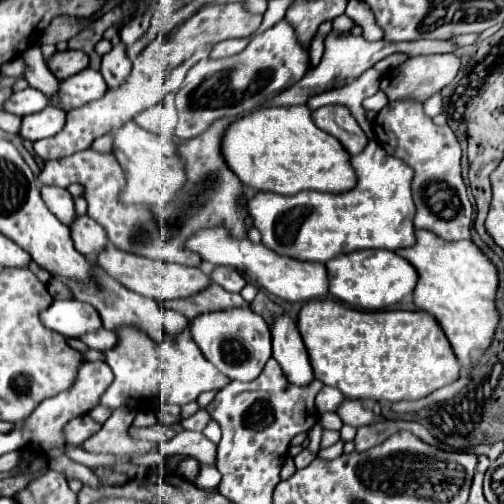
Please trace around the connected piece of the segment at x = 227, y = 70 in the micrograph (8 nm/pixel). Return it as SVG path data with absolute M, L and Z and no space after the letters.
M281 20L273 28L251 38L247 48L229 58L203 58L185 76L181 88L175 94L175 106L179 124L175 136L181 140L203 134L215 120L227 116L239 116L259 108L263 102L277 96L297 84L309 70L309 50L299 44L295 28Z

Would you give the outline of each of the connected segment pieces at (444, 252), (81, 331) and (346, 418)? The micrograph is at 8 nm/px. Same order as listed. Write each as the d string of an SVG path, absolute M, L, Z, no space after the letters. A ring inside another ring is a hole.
M415 230L415 238L417 242L411 248L395 252L417 270L419 280L413 290L413 302L419 310L429 312L437 320L459 364L467 370L471 368L471 354L483 352L491 344L499 322L495 310L495 292L499 284L497 268L471 240L447 242L429 230Z
M55 300L45 312L41 312L41 320L47 328L65 338L81 338L103 326L95 308L79 300Z
M343 400L343 404L339 406L339 412L341 420L345 424L351 424L355 428L363 426L363 424L373 424L375 420L381 420L383 416L375 416L369 408L365 408L361 404L361 400Z

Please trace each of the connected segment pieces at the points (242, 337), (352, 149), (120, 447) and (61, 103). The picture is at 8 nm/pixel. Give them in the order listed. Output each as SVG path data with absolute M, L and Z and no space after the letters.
M227 308L207 314L199 314L189 320L191 338L203 352L203 356L231 380L255 380L263 370L263 364L271 358L271 332L263 316L251 308Z
M323 106L313 112L313 120L321 130L335 136L351 156L359 154L367 144L365 132L359 128L357 120L345 106Z
M120 407L116 410L113 410L113 414L109 416L109 420L103 424L103 428L91 436L87 442L83 442L83 448L87 452L113 452L113 454L135 454L135 452L151 452L157 448L155 442L141 442L141 440L133 440L129 436L129 427L131 426L136 412L134 410L128 409L126 407Z
M85 68L79 74L75 74L67 80L61 80L59 92L49 96L49 104L69 112L71 108L79 108L79 106L89 104L91 100L103 96L103 92L107 92L107 84L105 84L103 76L99 76L97 70Z

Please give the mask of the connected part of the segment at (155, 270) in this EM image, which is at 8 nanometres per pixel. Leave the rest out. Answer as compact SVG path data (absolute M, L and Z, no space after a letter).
M109 244L103 248L103 252L97 254L95 264L105 270L109 276L119 280L125 288L131 288L133 292L139 292L143 296L151 296L155 300L173 300L173 298L185 298L191 296L211 284L209 276L203 274L199 268L193 266L183 266L183 264L173 264L173 262L161 262L161 260L151 260L143 256L135 256L129 252L123 252Z

